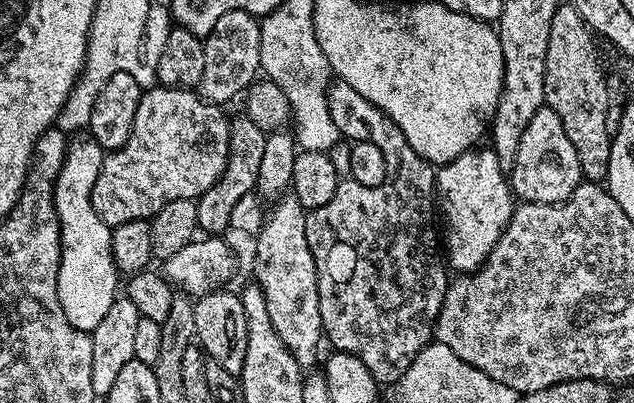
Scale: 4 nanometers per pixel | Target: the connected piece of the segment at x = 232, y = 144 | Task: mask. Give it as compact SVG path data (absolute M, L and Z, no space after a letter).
M244 115L232 118L229 127L229 154L227 167L223 175L205 192L202 197L196 198L197 202L197 227L205 235L221 235L229 229L231 211L235 203L243 199L243 195L254 192L257 187L259 163L263 156L263 143L266 133L251 123L251 119Z

